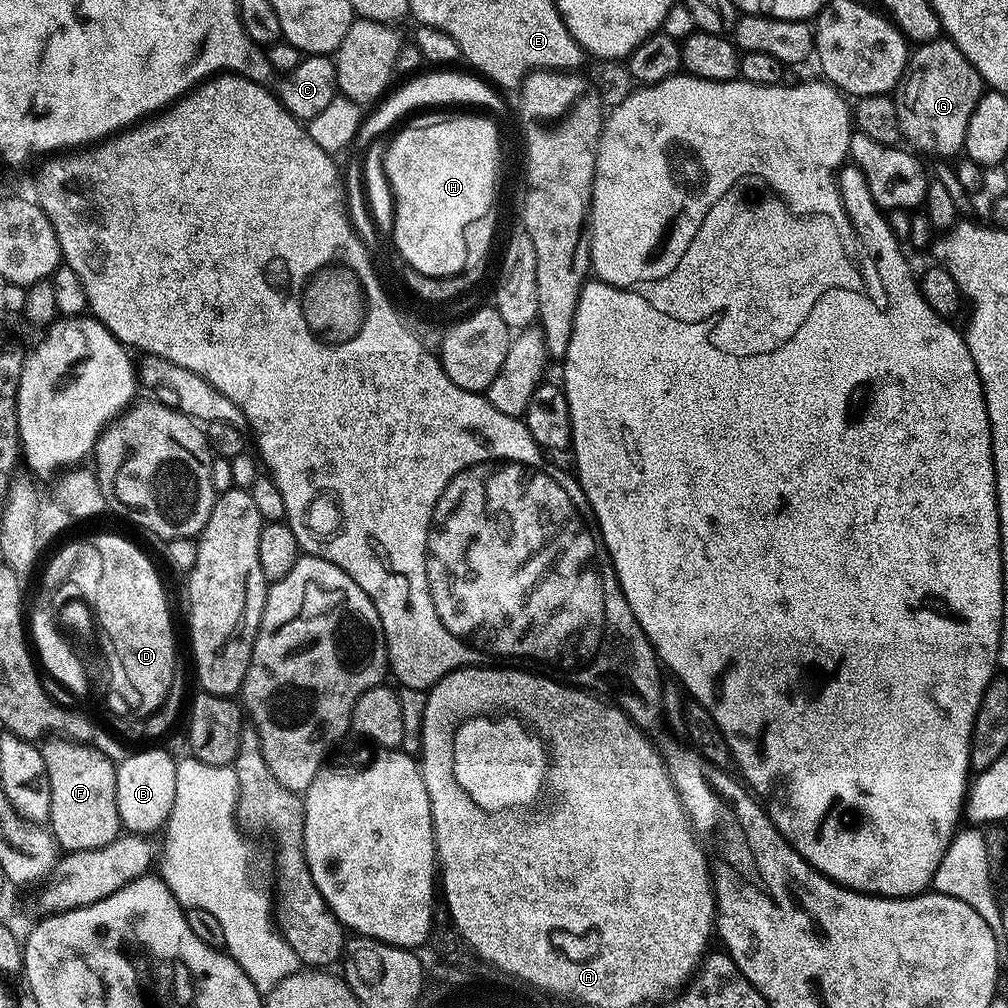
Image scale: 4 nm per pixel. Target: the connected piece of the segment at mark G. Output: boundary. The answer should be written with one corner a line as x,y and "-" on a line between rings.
951,38
919,45
908,57
906,75
898,88
896,109
903,139
913,140
928,152
955,157
963,149
970,114
974,114
974,106
978,106
985,91
985,82
975,65

